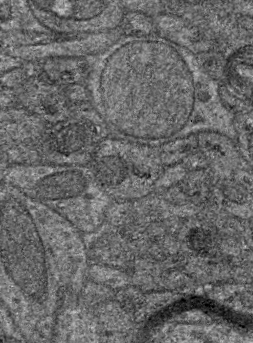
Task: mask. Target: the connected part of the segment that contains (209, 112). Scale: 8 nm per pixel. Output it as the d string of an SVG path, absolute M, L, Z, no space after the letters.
M157 33L144 36L122 35L100 53L84 57L89 74L85 86L89 101L105 121L109 137L133 143L159 147L162 144L202 131L223 134L236 144L235 113L229 110L219 95L219 81L200 65L196 54Z

